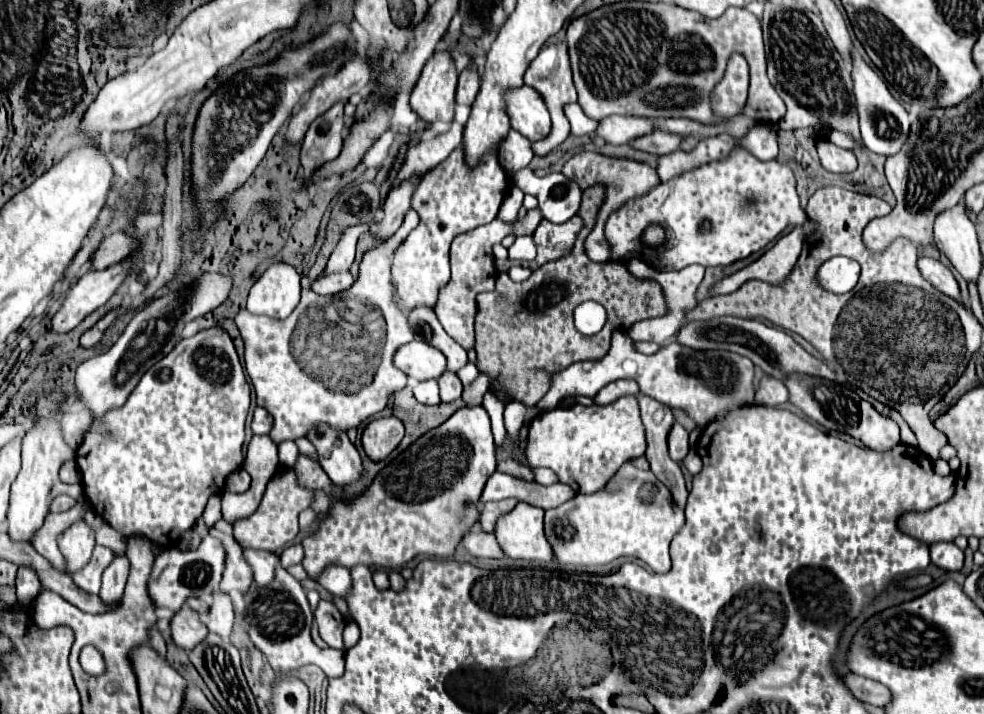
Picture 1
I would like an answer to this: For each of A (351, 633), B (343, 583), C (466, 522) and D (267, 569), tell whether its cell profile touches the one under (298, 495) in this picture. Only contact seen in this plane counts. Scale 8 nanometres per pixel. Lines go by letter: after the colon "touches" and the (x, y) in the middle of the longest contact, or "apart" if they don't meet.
A: apart
B: apart
C: touches (314, 498)
D: touches (259, 549)

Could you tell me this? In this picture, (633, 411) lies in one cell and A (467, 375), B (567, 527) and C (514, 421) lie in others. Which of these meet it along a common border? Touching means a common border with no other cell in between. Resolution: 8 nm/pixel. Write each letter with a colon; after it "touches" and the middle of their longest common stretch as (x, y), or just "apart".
A: apart
B: touches (607, 484)
C: touches (532, 418)

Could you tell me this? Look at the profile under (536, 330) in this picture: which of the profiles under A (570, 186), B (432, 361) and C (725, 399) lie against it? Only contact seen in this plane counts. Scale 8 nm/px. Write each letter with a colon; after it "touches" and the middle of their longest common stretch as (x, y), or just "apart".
A: touches (581, 201)
B: apart
C: touches (581, 361)

